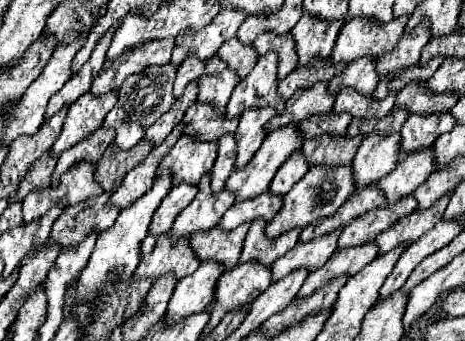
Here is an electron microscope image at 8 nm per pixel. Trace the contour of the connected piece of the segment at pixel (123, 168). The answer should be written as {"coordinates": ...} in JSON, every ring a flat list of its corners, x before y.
{"coordinates":[[143,140,137,146,133,146,133,150,113,150,111,144,109,150,105,150,101,162,97,162,95,180,105,192,111,192,115,182,123,180,129,170,133,170,137,164,141,164,147,158,151,148,153,146,149,146]]}

